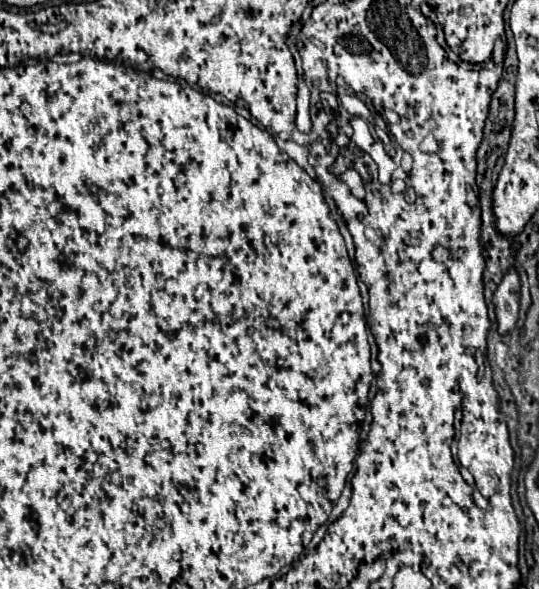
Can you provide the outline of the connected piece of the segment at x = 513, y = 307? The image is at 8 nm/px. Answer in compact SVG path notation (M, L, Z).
M514 267L508 269L502 283L498 285L494 293L494 305L496 305L498 331L500 333L512 331L516 327L518 307L520 307L520 277Z

